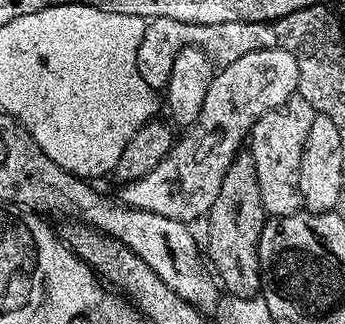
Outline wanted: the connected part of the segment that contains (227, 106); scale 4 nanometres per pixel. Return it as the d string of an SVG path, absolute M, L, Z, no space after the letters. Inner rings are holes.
M259 48L255 52L241 54L235 64L220 67L214 73L203 100L203 112L194 122L188 123L185 135L178 137L165 159L147 176L120 187L120 201L143 212L156 212L167 220L179 220L193 224L196 218L204 219L215 196L219 196L219 184L231 168L231 160L242 153L254 124L266 110L274 110L297 94L297 65L295 56L279 48Z

